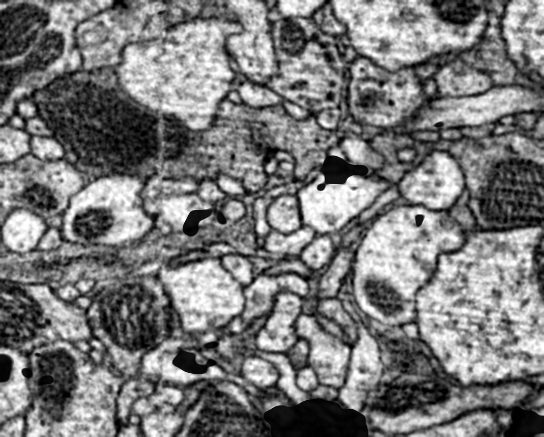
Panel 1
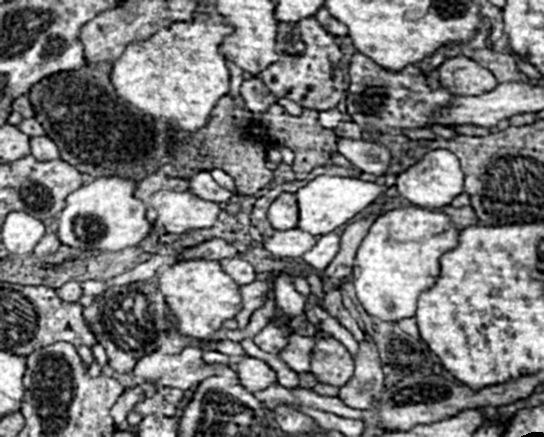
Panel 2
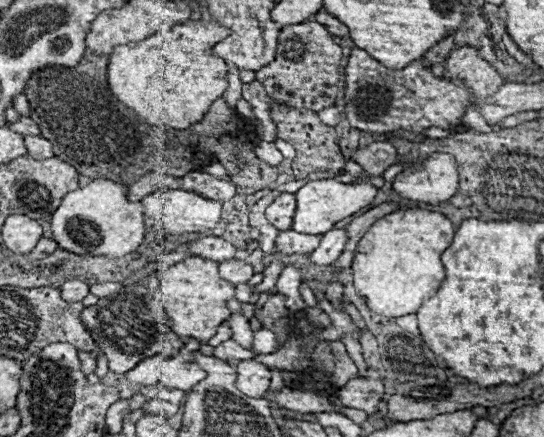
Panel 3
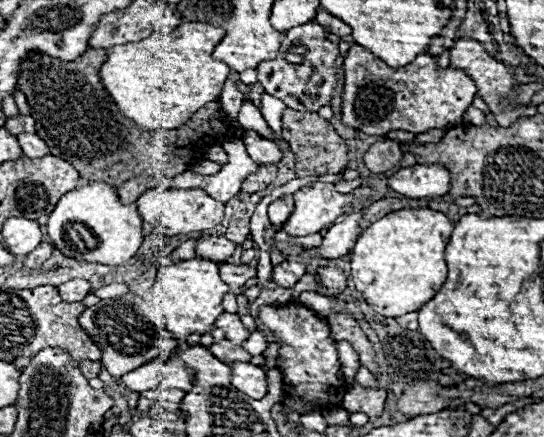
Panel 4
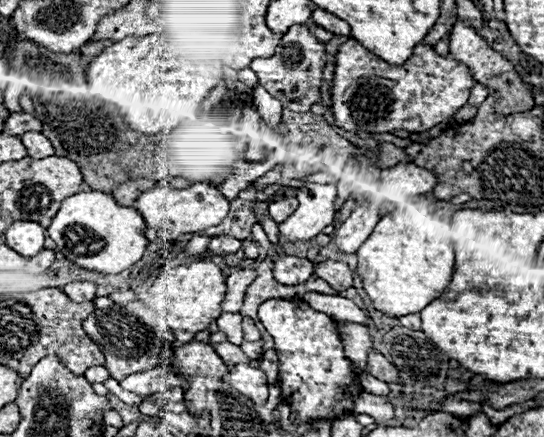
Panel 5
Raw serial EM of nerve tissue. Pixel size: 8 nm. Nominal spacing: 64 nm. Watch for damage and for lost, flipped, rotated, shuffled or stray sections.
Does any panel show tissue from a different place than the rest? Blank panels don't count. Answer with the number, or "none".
none

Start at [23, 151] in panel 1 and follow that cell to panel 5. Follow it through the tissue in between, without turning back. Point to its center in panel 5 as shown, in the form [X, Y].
[6, 148]

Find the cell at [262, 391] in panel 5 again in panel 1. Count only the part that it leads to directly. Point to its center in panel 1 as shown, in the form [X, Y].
[263, 375]

